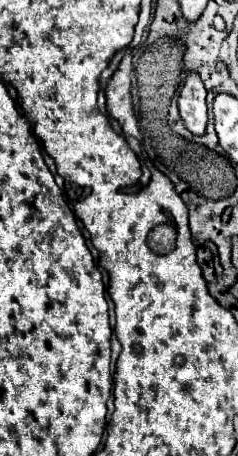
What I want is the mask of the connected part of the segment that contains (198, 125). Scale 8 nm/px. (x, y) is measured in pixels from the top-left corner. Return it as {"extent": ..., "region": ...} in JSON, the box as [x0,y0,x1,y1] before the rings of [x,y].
{"extent":[178,72,208,136],"region":[[[196,72],[186,74],[186,82],[180,90],[178,98],[178,108],[180,116],[184,120],[184,126],[196,134],[202,136],[206,130],[208,114],[206,114],[206,88]]]}

